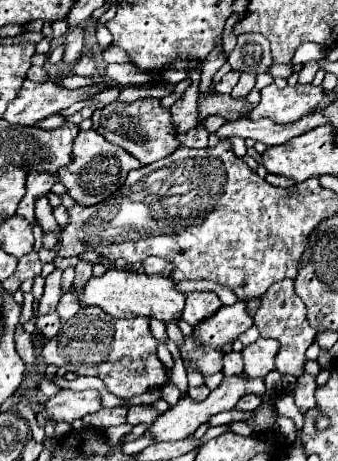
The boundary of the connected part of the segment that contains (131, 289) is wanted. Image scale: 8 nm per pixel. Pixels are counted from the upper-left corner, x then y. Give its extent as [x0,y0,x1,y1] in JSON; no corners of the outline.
[70,269,184,323]

